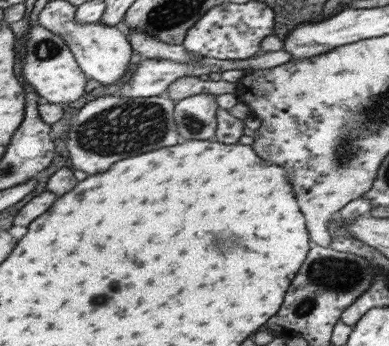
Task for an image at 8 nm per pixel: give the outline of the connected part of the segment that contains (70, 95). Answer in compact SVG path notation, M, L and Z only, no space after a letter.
M33 21L29 32L29 41L25 47L25 79L33 85L33 89L43 97L43 101L52 104L71 103L85 93L86 75L76 62L67 44L56 33L39 26Z

